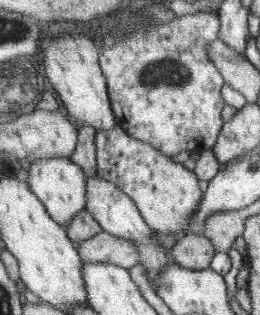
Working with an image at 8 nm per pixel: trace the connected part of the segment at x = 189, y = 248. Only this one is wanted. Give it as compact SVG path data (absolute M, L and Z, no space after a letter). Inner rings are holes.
M204 221L190 224L187 233L169 251L172 262L193 270L210 267L217 253L210 238L205 237L205 224Z

